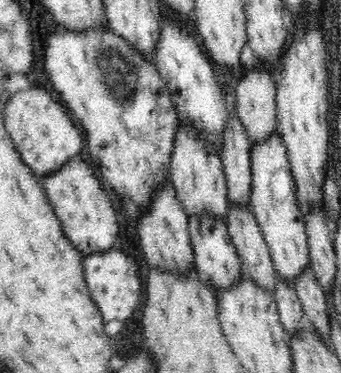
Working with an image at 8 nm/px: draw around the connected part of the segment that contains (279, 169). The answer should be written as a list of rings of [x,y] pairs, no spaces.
[[[275,131],[266,143],[253,143],[251,159],[250,206],[263,231],[276,272],[294,288],[296,278],[310,265],[303,211],[297,201],[297,183],[291,173],[287,145]]]

